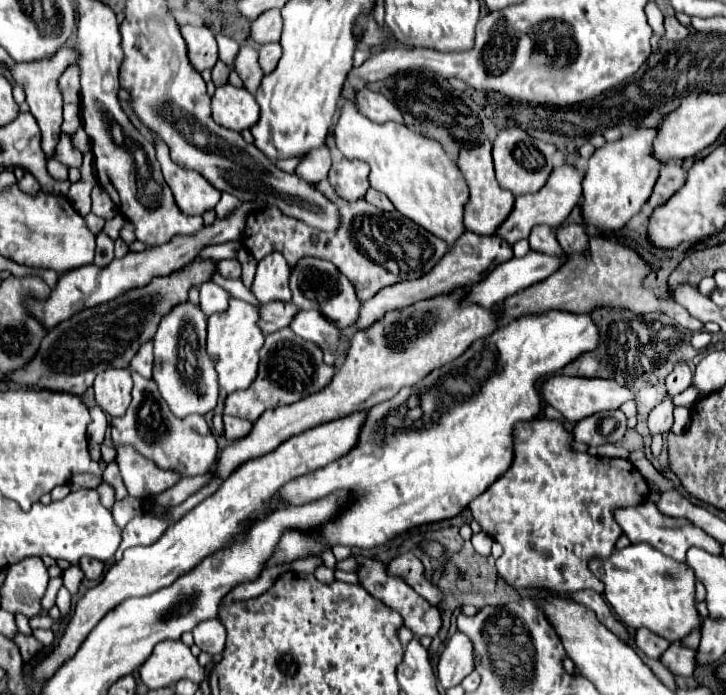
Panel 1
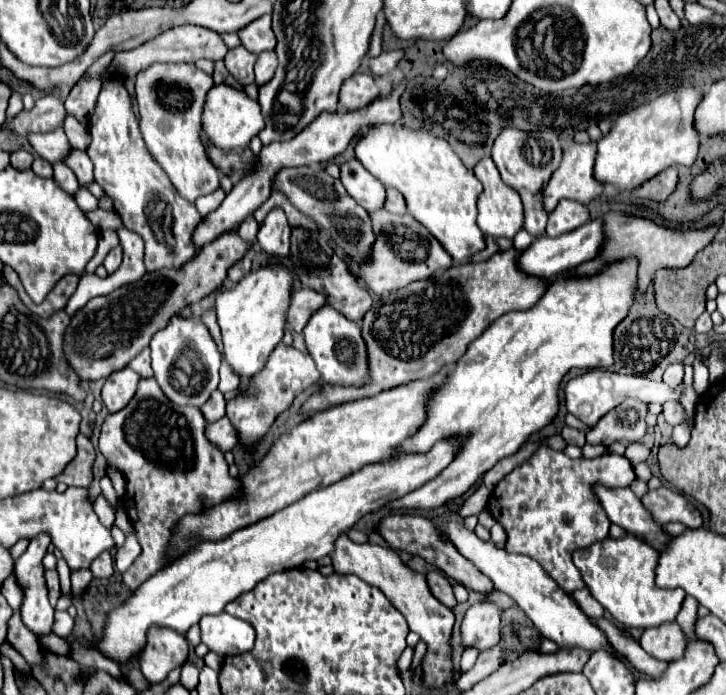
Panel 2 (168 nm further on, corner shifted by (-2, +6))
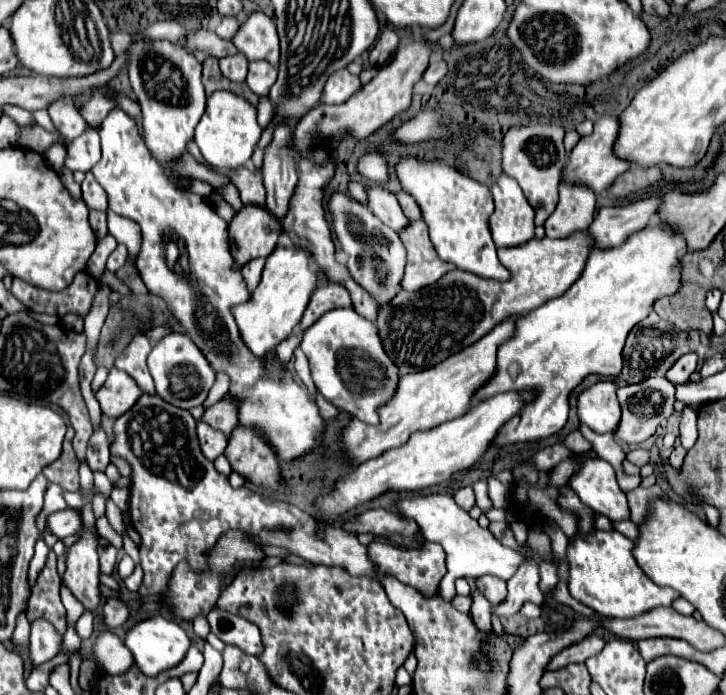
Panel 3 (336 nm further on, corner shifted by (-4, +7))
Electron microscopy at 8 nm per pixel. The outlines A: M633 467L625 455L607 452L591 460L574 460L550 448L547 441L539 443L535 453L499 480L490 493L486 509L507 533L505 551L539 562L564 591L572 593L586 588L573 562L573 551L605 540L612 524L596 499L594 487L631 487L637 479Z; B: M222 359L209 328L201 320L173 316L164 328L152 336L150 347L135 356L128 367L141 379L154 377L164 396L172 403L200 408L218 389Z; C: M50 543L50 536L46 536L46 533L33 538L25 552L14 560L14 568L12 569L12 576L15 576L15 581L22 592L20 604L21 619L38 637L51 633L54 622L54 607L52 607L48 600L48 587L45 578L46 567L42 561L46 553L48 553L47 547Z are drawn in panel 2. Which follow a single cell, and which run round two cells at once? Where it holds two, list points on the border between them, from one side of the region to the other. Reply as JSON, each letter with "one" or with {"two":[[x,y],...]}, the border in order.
{"A":"one","B":{"two":[[150,347],[151,370],[154,376]]},"C":"one"}

